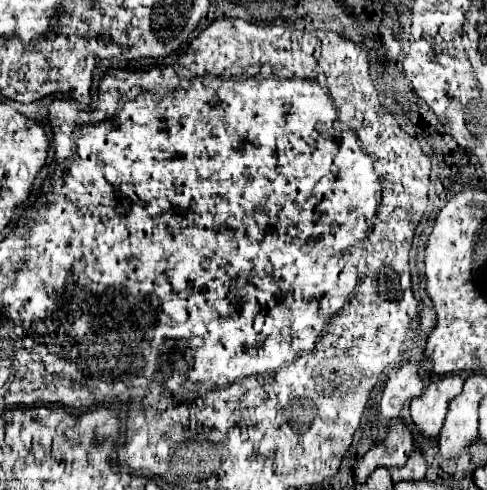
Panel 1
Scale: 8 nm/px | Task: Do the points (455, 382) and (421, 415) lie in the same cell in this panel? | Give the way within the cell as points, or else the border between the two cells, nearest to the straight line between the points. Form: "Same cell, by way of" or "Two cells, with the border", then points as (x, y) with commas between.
Same cell, by way of (429, 415)

